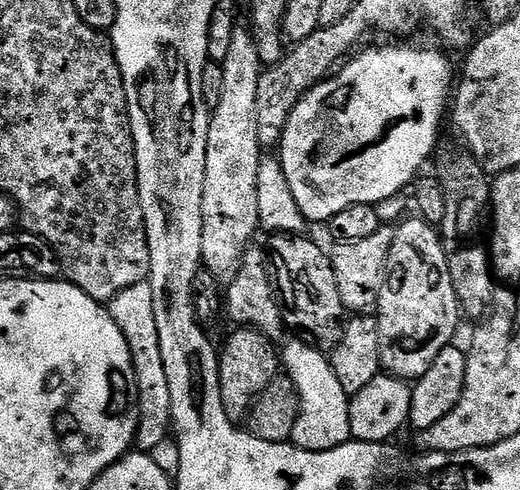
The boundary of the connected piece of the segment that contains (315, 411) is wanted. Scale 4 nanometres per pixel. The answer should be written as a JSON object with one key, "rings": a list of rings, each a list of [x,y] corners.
{"rings":[[[301,340],[291,341],[289,353],[283,356],[284,371],[292,378],[301,398],[301,413],[295,422],[292,443],[308,452],[338,448],[350,443],[353,434],[349,413],[350,393],[345,392],[339,378],[335,378],[330,357],[312,343]]]}

